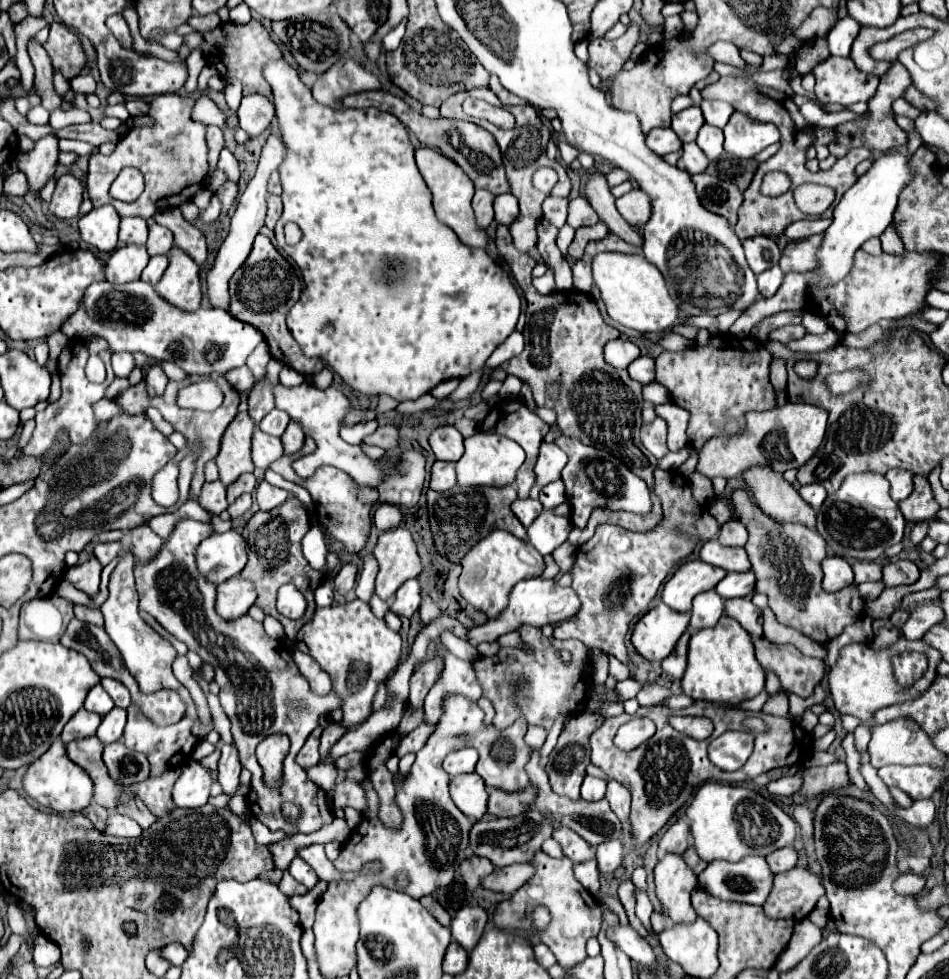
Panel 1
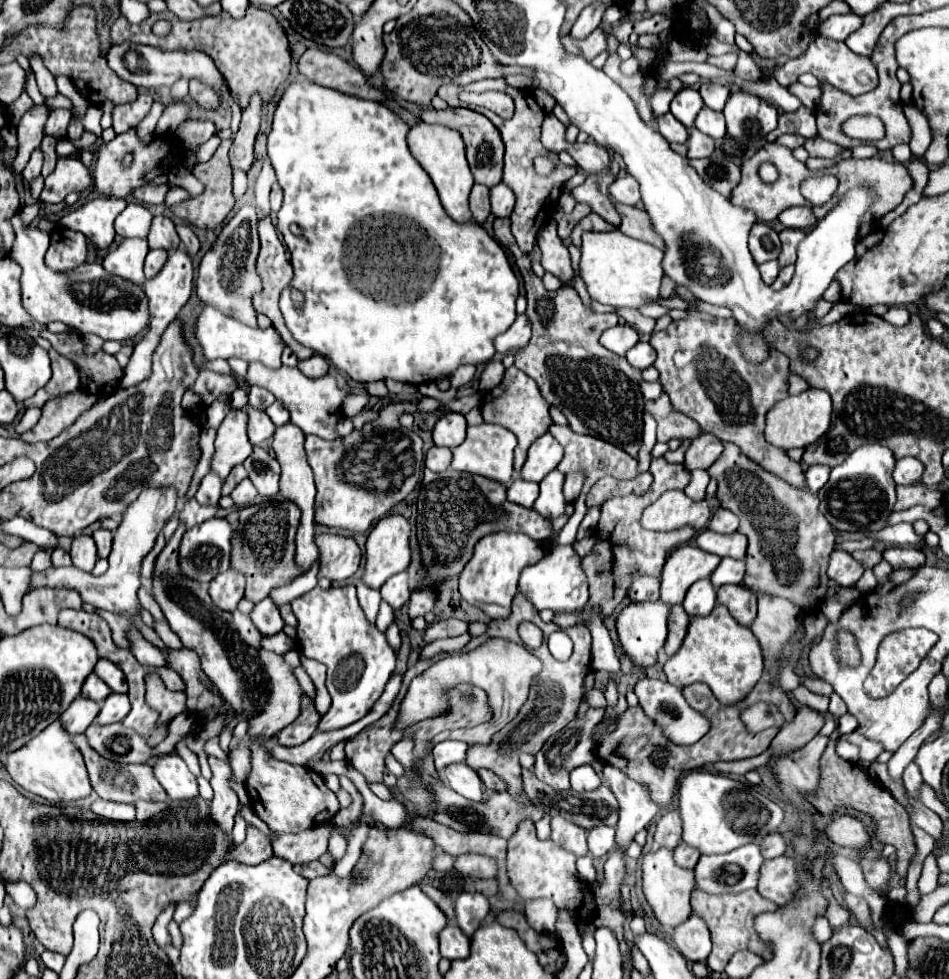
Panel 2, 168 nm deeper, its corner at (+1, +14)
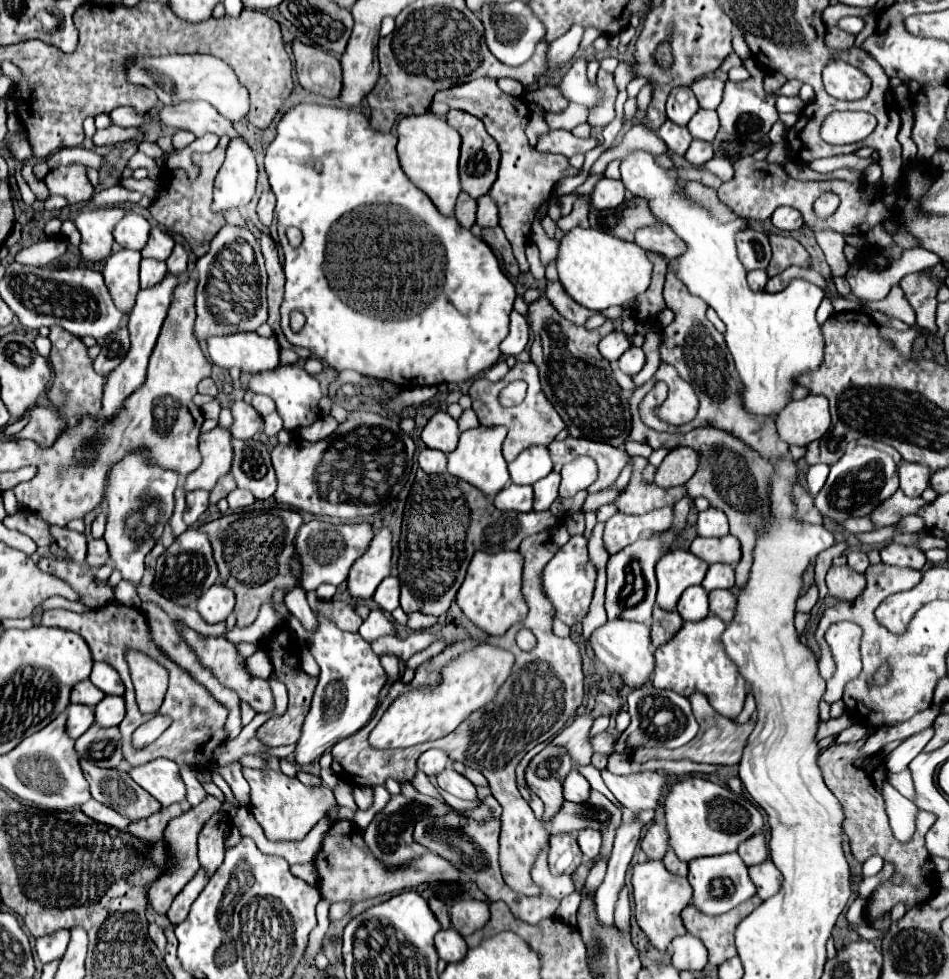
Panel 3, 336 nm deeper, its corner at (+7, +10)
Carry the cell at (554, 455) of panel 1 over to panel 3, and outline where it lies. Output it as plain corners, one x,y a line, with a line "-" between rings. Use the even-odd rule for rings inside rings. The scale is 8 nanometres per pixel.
531,445
519,453
515,461
509,463
511,481
515,485
533,485
553,471
549,449
543,445

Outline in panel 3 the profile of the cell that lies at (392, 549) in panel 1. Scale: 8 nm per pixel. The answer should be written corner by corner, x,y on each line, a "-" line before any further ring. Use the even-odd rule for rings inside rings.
387,527
379,529
369,543
369,549
357,559
347,577
347,589
355,599
369,599
377,585
391,575
393,535

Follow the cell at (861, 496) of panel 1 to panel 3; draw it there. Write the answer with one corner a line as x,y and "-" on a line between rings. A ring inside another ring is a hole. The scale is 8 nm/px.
865,437
849,443
845,455
831,467
823,489
817,493
815,509
835,523
843,523
849,517
869,517
899,489
899,461
901,455
885,443
873,443

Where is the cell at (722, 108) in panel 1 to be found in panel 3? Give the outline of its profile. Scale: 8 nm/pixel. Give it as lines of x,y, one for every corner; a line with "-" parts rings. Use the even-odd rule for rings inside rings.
707,75
697,79
691,89
699,101
701,109
717,109
717,105
721,103
721,95
723,95
723,79

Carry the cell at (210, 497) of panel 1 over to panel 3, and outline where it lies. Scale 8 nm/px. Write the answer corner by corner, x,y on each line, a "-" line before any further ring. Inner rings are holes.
197,489
197,491
187,493
187,509
185,509
183,521
187,525
193,525
207,507
209,507
209,491

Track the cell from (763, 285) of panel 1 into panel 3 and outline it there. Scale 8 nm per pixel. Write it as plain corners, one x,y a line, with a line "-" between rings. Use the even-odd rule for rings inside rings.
755,269
755,271
749,271
747,273
747,281
749,281
749,287
753,291
763,291
767,279
769,279
769,275
767,275
765,269

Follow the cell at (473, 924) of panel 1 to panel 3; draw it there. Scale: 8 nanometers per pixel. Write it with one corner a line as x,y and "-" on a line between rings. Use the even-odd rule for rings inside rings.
463,899
451,907
449,915
451,927
457,929
463,937
467,937
489,921
489,905
475,899

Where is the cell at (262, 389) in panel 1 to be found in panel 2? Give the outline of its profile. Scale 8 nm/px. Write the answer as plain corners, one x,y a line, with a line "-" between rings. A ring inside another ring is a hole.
251,387
249,391
249,405
257,409
267,409
275,401
275,395
263,387

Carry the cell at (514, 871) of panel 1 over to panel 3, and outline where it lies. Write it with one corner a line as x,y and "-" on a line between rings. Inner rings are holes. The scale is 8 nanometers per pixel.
335,821
333,829
325,835
325,845
317,855
317,871
319,871
319,891
329,901
361,901
367,897
377,897
389,891
399,891
405,887
433,883
433,881
457,881
461,871
443,857
433,853
425,853
421,859
413,861
409,867
401,869
385,869
367,849
361,835
361,829
353,821

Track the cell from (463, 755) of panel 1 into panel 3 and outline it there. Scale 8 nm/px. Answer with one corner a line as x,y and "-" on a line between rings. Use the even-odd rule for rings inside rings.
429,749
425,751
419,761
417,761
417,767
419,771
423,771
427,777
435,777
439,771
443,771
445,767
449,765
449,757
445,751
441,749

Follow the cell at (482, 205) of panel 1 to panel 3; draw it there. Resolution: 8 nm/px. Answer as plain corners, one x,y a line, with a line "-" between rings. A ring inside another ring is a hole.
461,193
457,197
457,207
455,207
457,221
465,229
471,229
475,225
475,213
477,213
477,201
473,197
469,197
467,193

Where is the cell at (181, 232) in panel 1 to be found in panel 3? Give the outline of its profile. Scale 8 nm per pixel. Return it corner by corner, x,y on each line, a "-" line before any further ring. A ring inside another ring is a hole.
177,243
173,247
171,257
167,259
167,267
169,267
169,273
173,273
177,277
187,271
187,251
185,251
185,247
181,243

